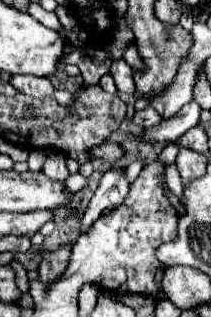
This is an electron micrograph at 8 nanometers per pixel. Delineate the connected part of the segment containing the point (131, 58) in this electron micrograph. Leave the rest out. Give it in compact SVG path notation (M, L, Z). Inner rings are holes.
M130 46L130 48L124 52L124 60L126 60L126 64L128 64L130 68L146 68L146 66L144 66L144 60L138 56L136 46Z

